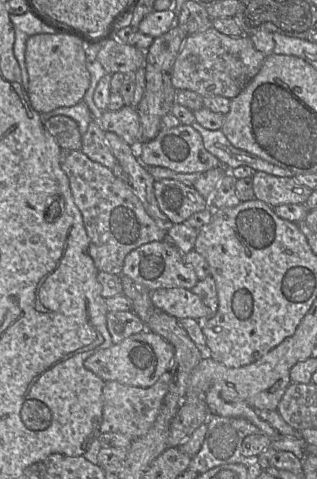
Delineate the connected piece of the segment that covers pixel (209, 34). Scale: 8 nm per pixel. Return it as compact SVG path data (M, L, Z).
M210 27L187 36L174 62L171 82L176 90L190 90L202 97L223 96L231 100L257 75L265 58L248 36L232 37Z

